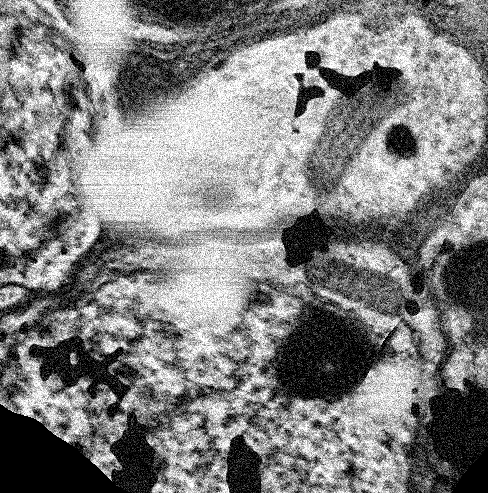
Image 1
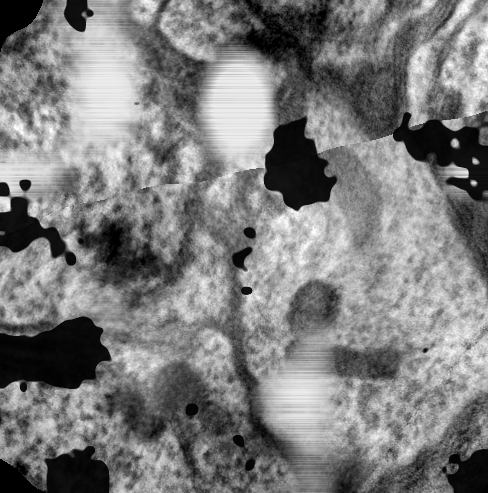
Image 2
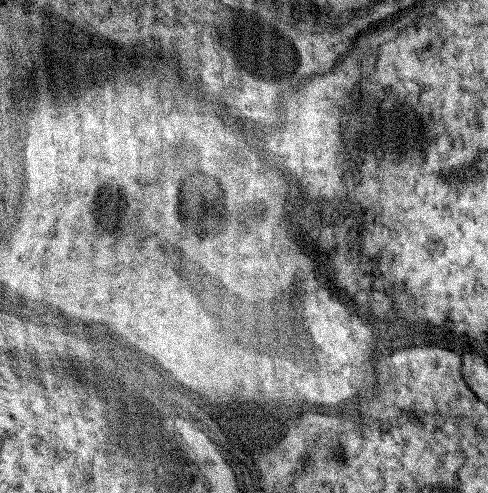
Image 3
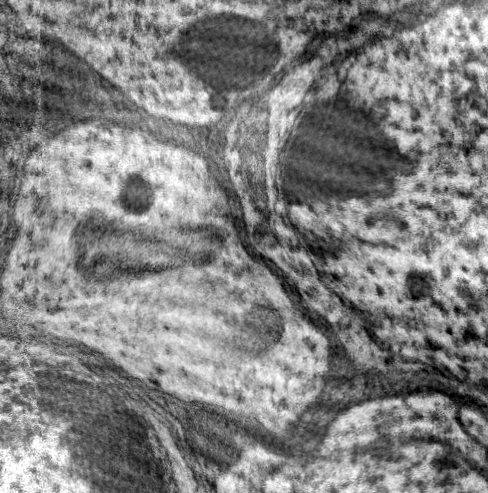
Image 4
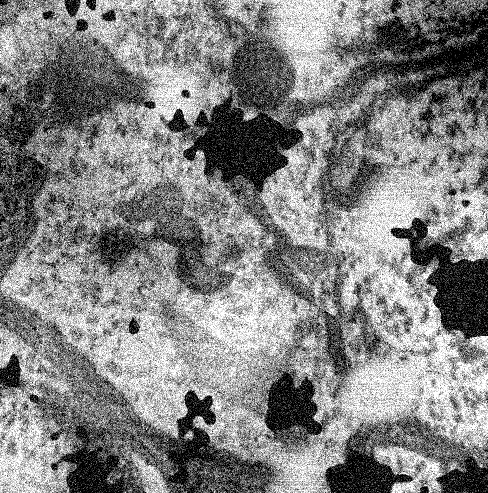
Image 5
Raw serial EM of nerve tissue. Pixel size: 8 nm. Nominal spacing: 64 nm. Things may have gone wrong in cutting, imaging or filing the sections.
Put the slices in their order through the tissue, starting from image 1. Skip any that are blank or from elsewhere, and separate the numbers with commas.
1, 4, 3, 5, 2

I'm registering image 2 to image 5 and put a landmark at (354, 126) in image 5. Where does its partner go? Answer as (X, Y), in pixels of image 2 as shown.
(114, 317)

